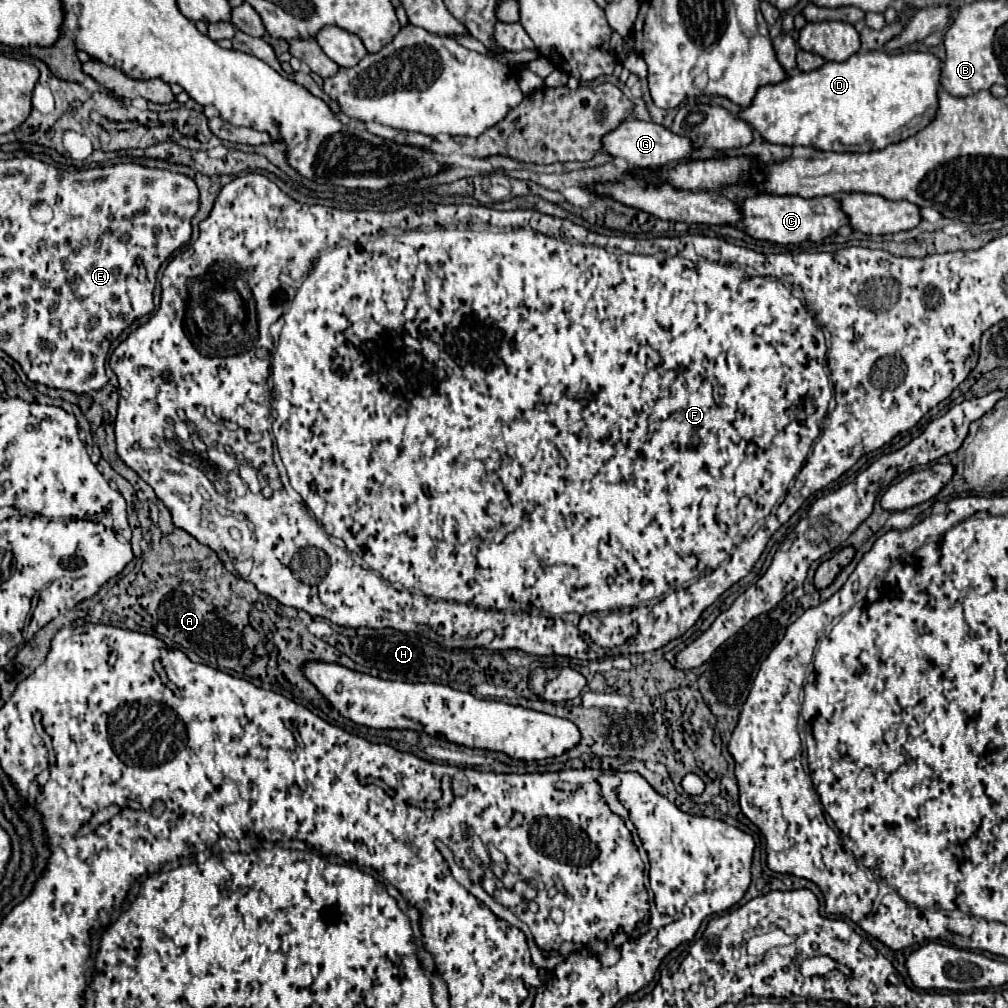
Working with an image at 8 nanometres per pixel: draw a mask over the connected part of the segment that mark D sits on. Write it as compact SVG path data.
M884 51L856 53L850 59L836 63L826 61L814 71L794 71L780 83L764 85L756 91L752 103L738 111L738 119L746 121L756 129L764 141L778 145L804 145L820 151L838 153L862 153L884 149L886 145L898 143L920 129L924 129L936 113L938 91L940 91L940 59L932 53L898 53L890 55Z

